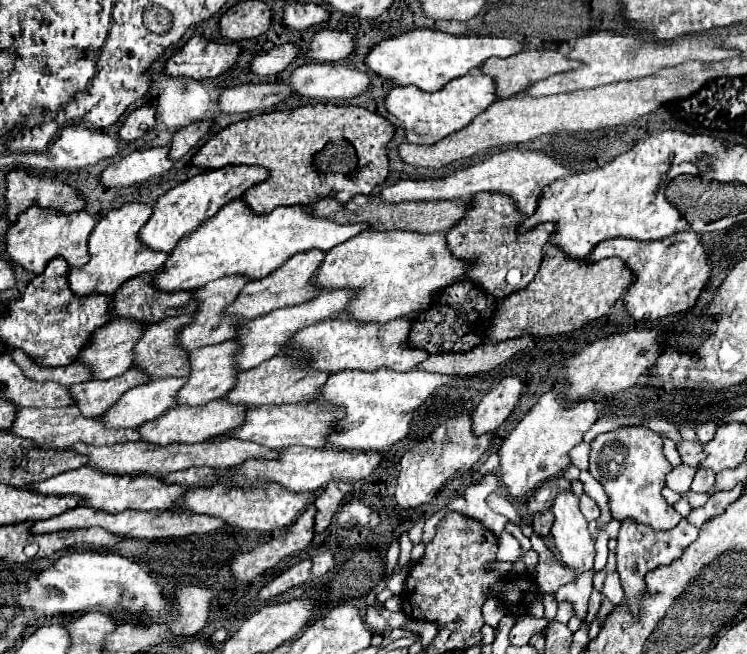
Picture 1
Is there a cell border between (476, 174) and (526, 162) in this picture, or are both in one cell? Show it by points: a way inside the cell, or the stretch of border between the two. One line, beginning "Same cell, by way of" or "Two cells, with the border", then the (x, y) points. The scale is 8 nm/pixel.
Same cell, by way of (501, 170)

